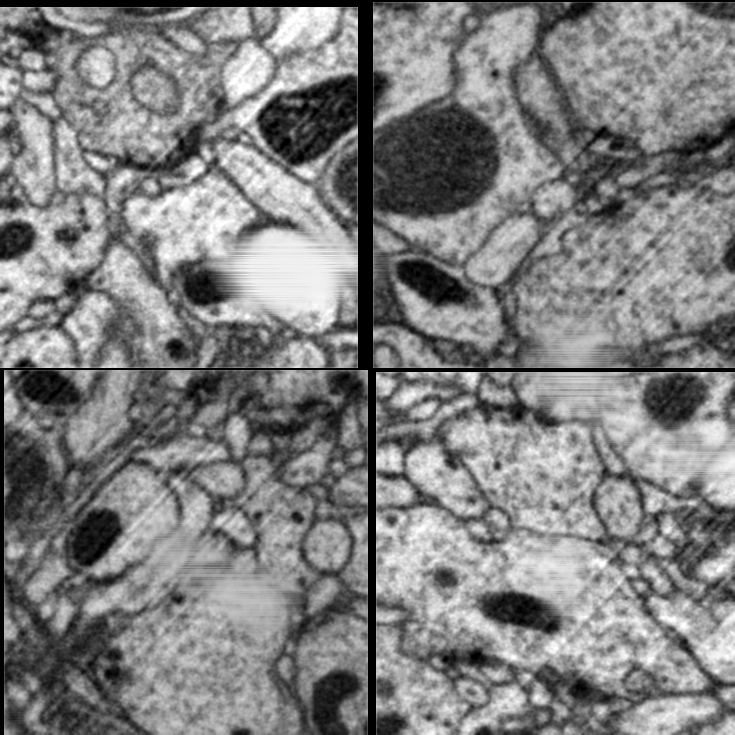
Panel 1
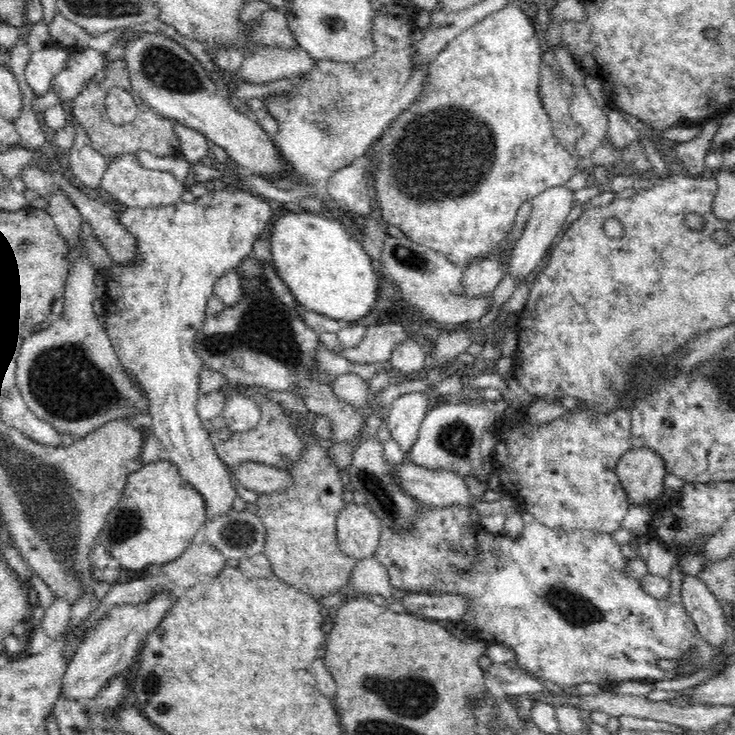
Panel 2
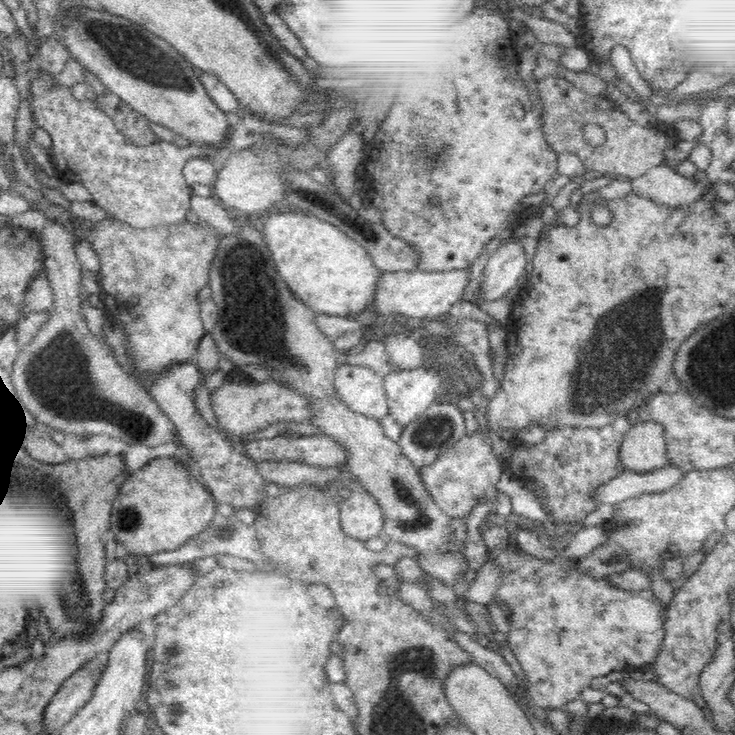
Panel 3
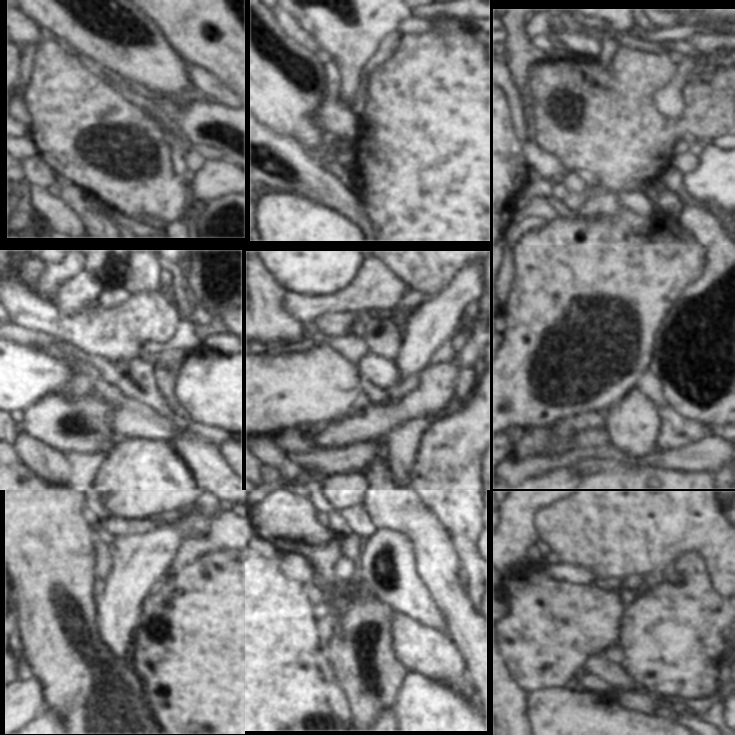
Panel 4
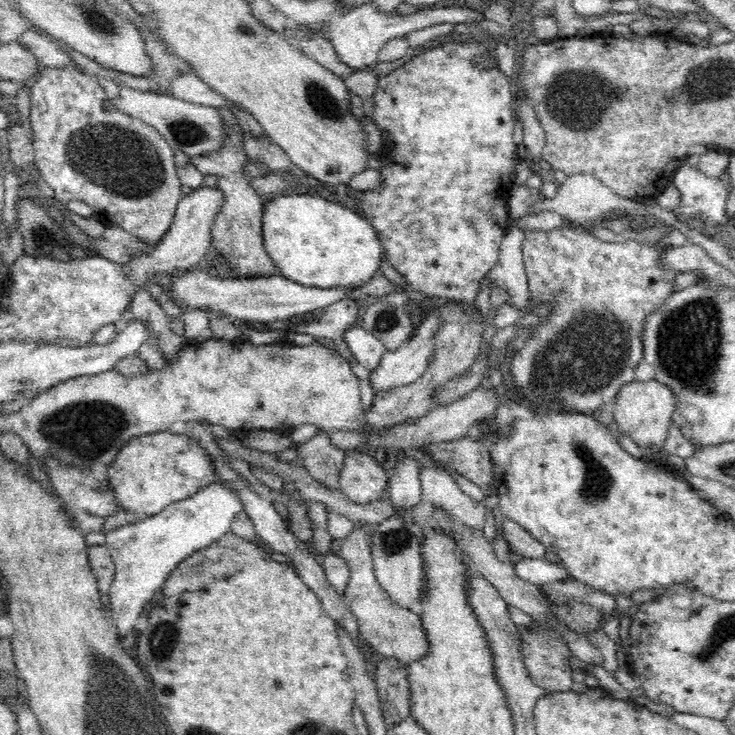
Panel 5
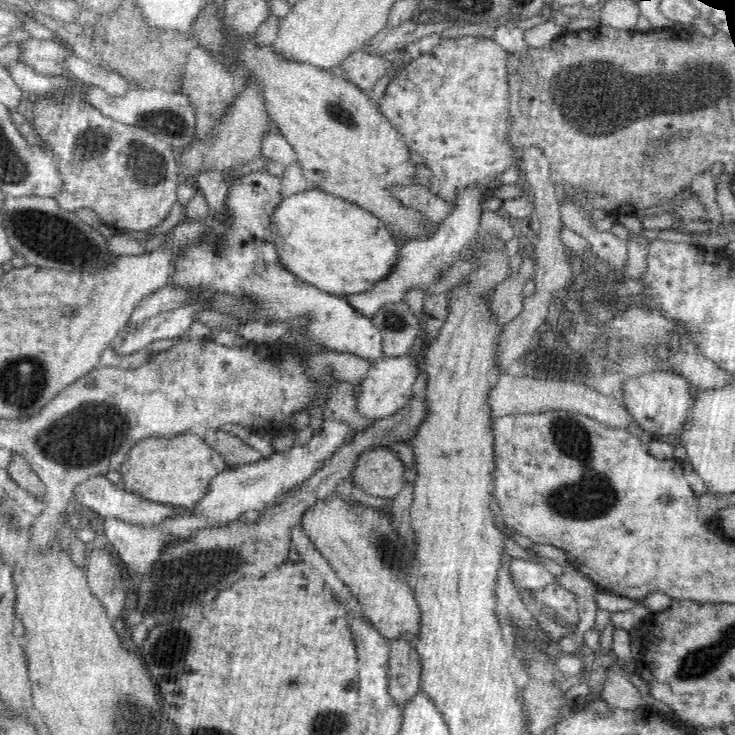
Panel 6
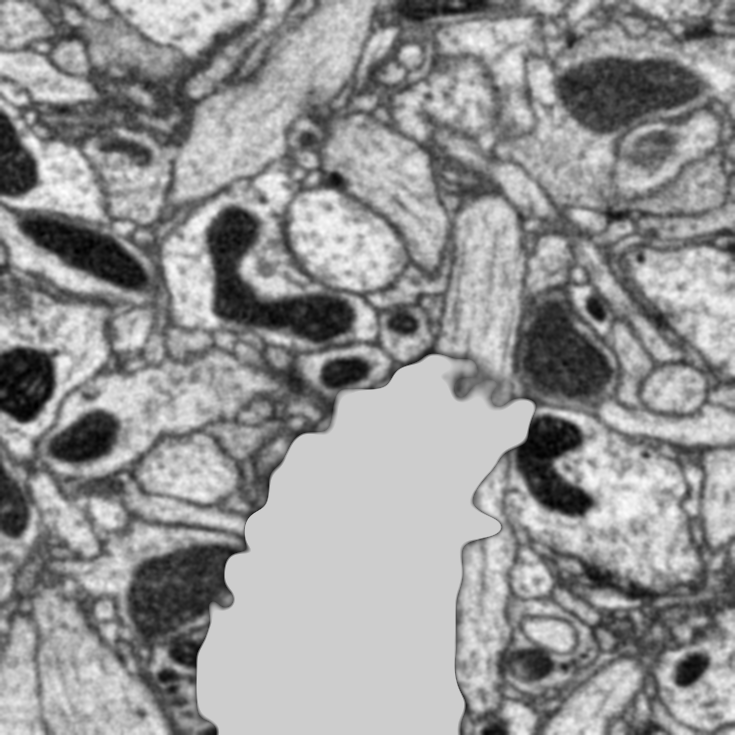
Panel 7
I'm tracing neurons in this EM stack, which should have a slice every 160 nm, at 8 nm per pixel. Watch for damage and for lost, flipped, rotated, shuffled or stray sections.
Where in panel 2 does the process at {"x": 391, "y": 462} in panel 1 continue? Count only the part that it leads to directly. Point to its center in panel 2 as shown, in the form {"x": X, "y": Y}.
{"x": 405, "y": 417}

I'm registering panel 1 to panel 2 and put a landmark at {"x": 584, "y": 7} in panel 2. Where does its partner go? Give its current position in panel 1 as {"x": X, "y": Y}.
{"x": 586, "y": 20}

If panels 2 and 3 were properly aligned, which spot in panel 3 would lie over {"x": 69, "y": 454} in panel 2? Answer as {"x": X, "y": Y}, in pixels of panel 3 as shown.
{"x": 60, "y": 458}

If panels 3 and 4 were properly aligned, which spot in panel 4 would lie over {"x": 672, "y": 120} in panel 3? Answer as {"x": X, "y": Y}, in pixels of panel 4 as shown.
{"x": 649, "y": 112}

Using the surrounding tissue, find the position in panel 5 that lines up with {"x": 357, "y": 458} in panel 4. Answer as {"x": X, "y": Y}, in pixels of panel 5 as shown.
{"x": 357, "y": 452}

